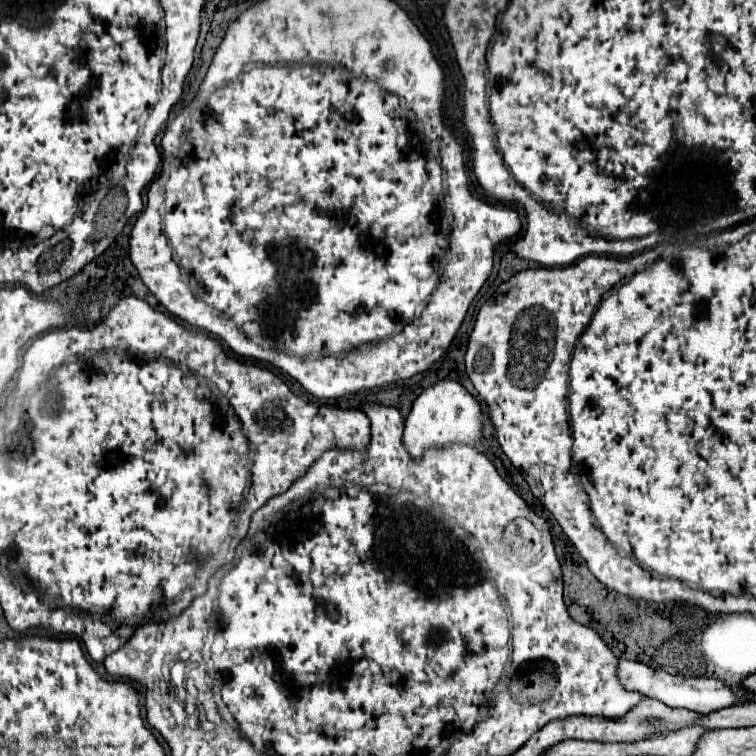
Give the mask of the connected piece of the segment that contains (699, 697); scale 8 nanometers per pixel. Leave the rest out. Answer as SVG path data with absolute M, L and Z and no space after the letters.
M620 659L618 677L620 677L622 685L626 685L626 689L640 691L646 697L652 697L652 699L666 703L668 707L684 707L684 709L690 709L690 711L696 711L702 715L708 715L708 713L714 713L718 709L742 703L742 701L738 701L738 695L734 695L734 691L720 679L708 679L708 677L688 677L686 679L682 675L668 675L662 669L652 669L644 663L638 663L638 661Z

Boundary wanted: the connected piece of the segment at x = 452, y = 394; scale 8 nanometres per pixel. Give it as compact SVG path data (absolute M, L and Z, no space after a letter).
M442 379L424 389L420 397L414 401L412 413L406 419L404 445L414 459L420 459L422 453L430 447L444 447L450 443L478 445L478 439L482 437L480 417L482 411L480 405L474 401L474 397L458 381Z

